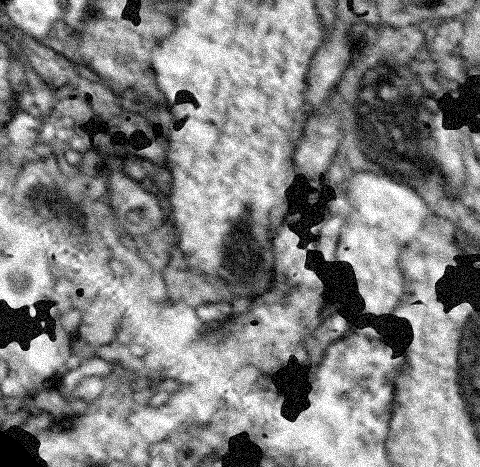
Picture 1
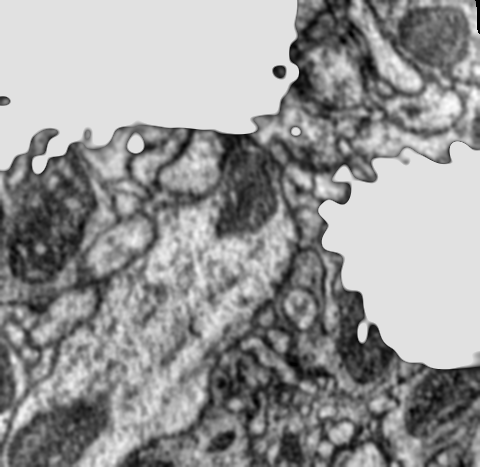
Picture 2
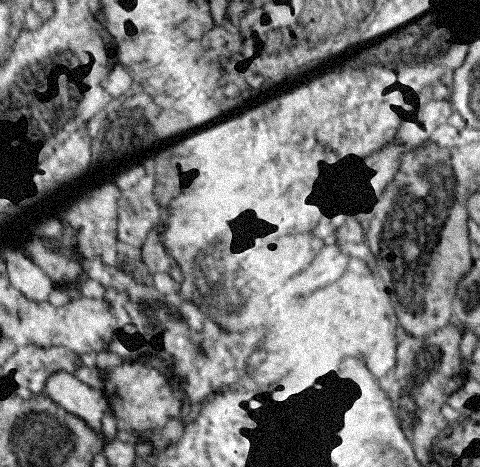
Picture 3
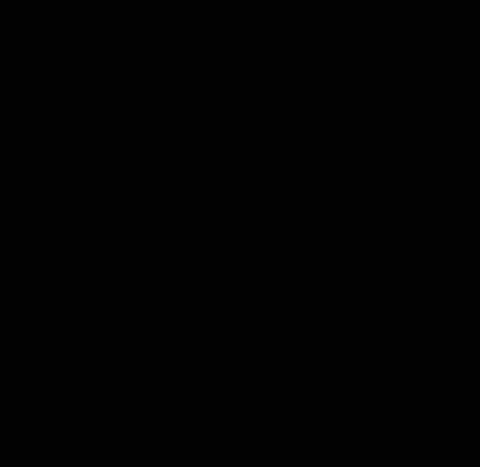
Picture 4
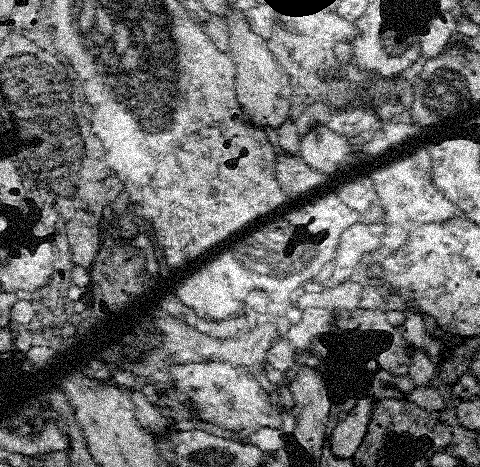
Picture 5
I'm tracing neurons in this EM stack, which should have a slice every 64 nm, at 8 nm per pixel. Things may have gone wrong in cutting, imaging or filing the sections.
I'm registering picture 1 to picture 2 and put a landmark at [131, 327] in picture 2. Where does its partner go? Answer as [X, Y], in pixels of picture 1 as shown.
[265, 87]

